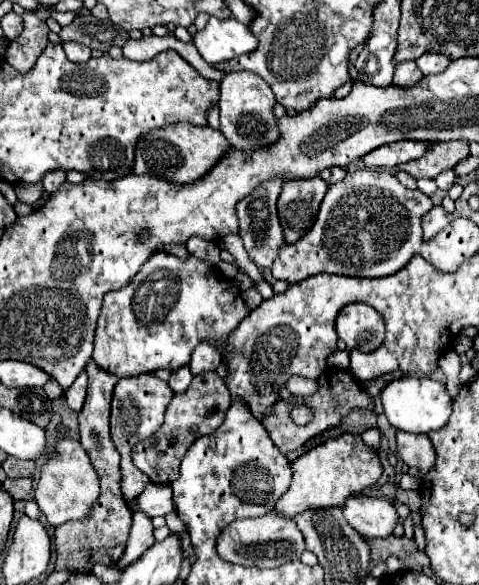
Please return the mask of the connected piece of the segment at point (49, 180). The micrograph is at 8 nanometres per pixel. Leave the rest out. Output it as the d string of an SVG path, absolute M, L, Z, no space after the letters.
M56 169L56 171L48 171L42 179L42 185L48 193L54 193L62 183L66 181L66 173L62 169Z

